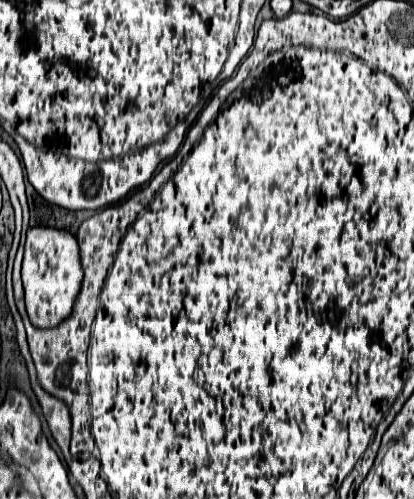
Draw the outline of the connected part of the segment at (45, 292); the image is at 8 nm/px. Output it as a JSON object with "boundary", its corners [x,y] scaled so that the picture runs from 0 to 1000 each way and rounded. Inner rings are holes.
{"boundary":[[[114,453],[70,457],[51,557],[65,633],[85,657],[138,657],[152,641],[162,641],[200,565],[200,533],[191,525],[191,485],[181,481],[181,469]]]}

